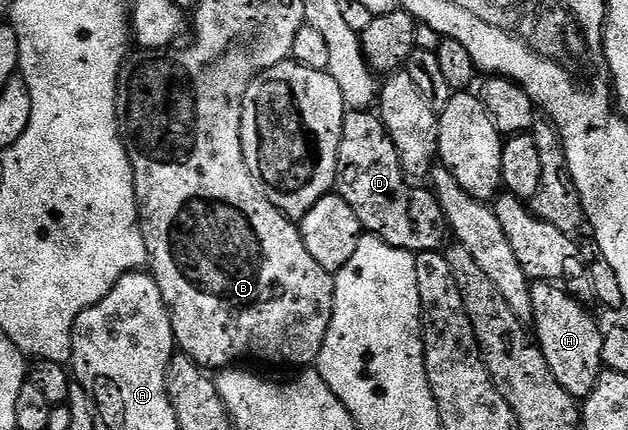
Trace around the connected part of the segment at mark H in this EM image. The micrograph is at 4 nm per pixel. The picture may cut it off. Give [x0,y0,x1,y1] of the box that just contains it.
[531,281,605,399]

